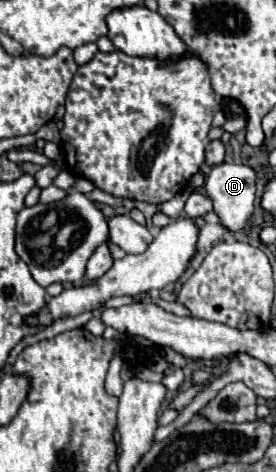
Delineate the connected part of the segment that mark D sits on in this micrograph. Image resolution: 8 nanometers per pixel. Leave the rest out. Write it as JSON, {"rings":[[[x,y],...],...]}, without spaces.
{"rings":[[[218,164],[212,168],[212,172],[206,178],[206,192],[212,200],[214,212],[218,214],[220,224],[230,230],[242,230],[248,226],[250,216],[254,212],[254,200],[256,200],[256,170],[244,164]]]}

